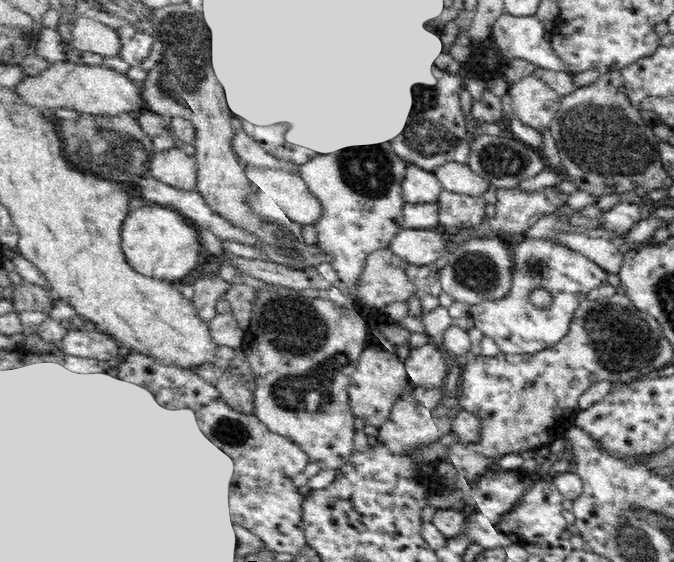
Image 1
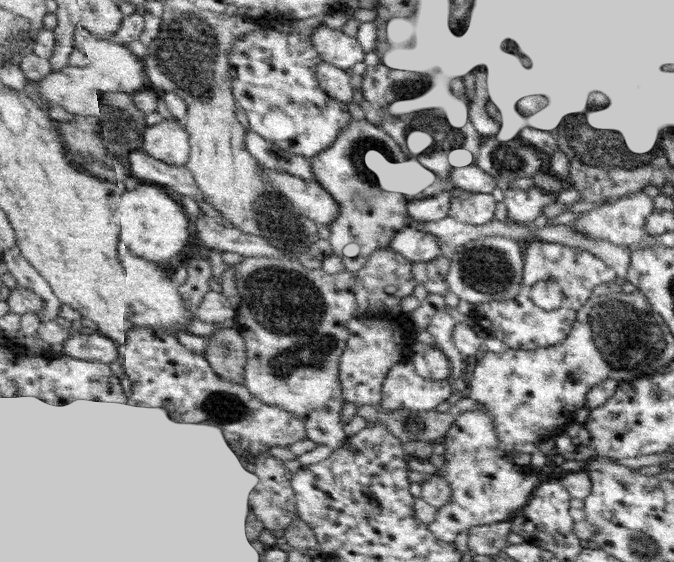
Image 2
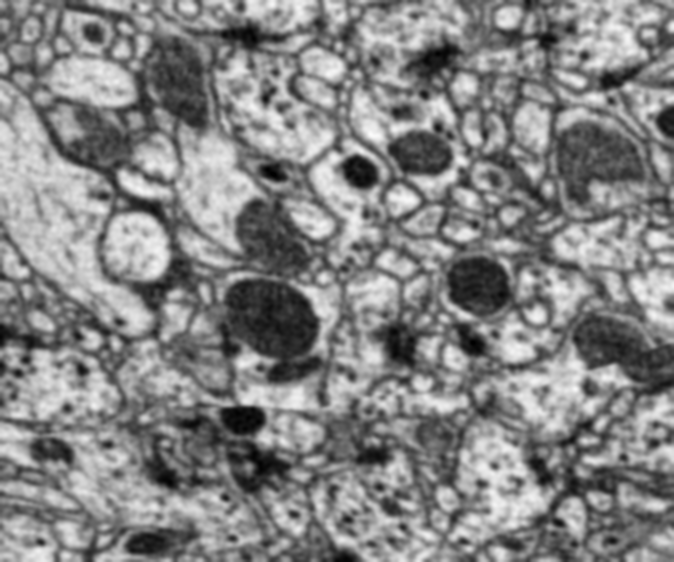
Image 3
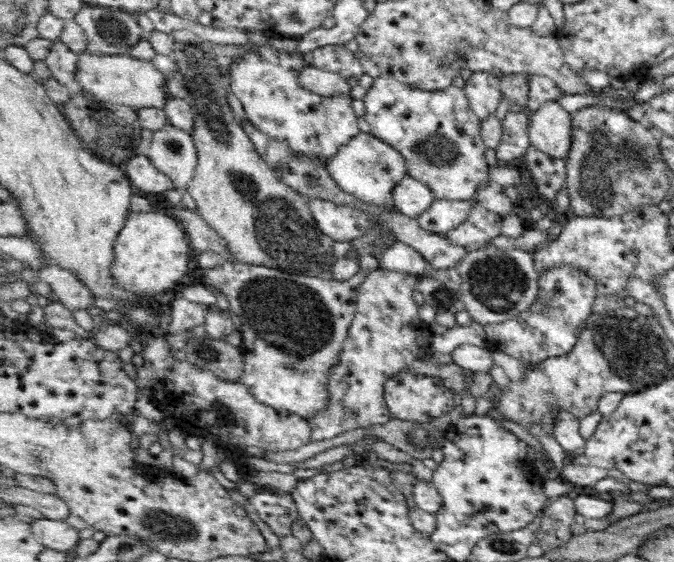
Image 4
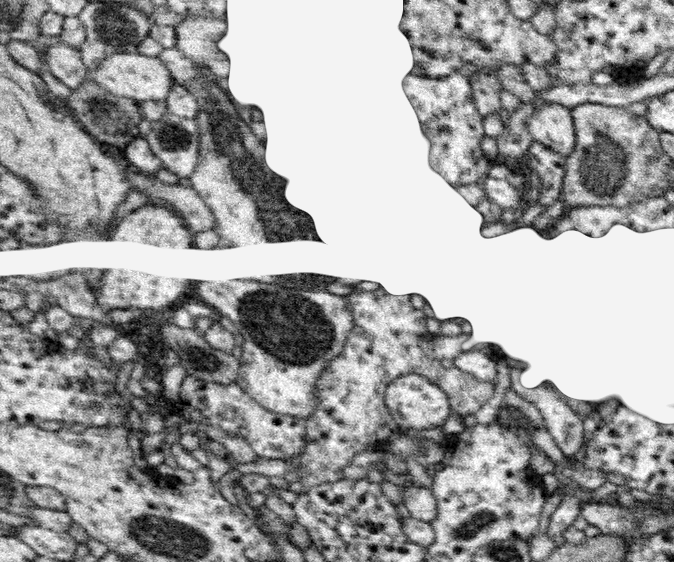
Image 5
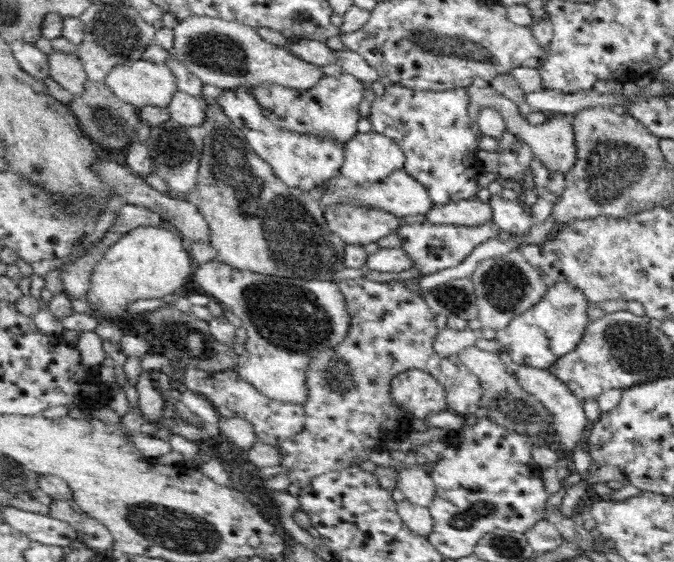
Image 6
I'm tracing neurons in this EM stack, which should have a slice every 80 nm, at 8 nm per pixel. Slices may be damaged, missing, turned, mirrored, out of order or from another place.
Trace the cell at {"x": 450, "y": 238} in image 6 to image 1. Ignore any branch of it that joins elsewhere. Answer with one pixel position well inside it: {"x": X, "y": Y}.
{"x": 457, "y": 209}

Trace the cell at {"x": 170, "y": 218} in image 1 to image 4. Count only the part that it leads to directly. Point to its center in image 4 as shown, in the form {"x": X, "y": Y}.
{"x": 152, "y": 255}

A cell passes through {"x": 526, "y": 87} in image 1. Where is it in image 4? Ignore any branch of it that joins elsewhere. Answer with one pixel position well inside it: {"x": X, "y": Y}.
{"x": 551, "y": 125}

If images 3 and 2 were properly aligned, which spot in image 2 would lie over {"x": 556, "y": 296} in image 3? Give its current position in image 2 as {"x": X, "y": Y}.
{"x": 569, "y": 279}

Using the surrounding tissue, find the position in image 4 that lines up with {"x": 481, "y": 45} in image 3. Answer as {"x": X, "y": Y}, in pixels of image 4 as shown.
{"x": 496, "y": 42}

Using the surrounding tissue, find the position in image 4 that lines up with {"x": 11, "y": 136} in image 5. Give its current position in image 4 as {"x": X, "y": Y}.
{"x": 11, "y": 144}

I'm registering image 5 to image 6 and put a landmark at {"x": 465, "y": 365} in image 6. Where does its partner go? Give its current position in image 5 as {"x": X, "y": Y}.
{"x": 465, "y": 371}

